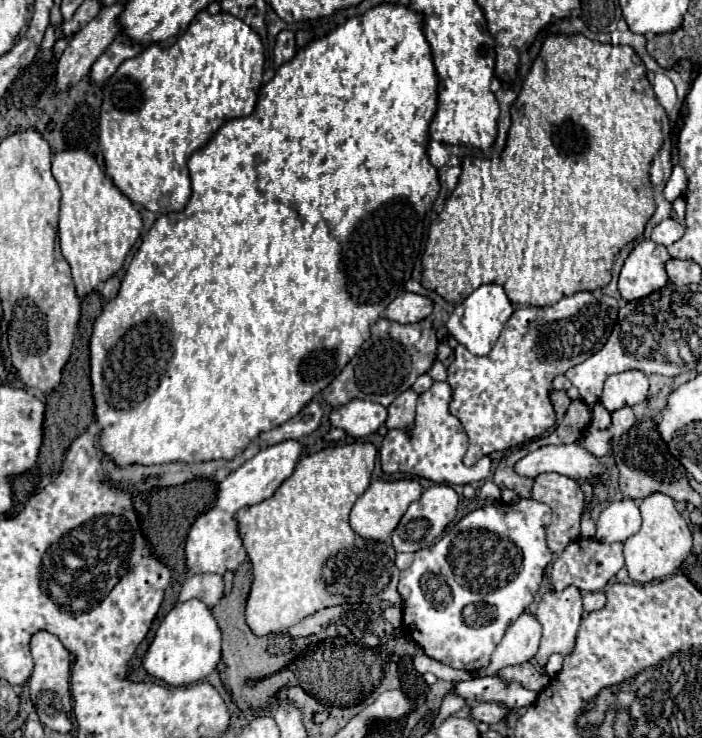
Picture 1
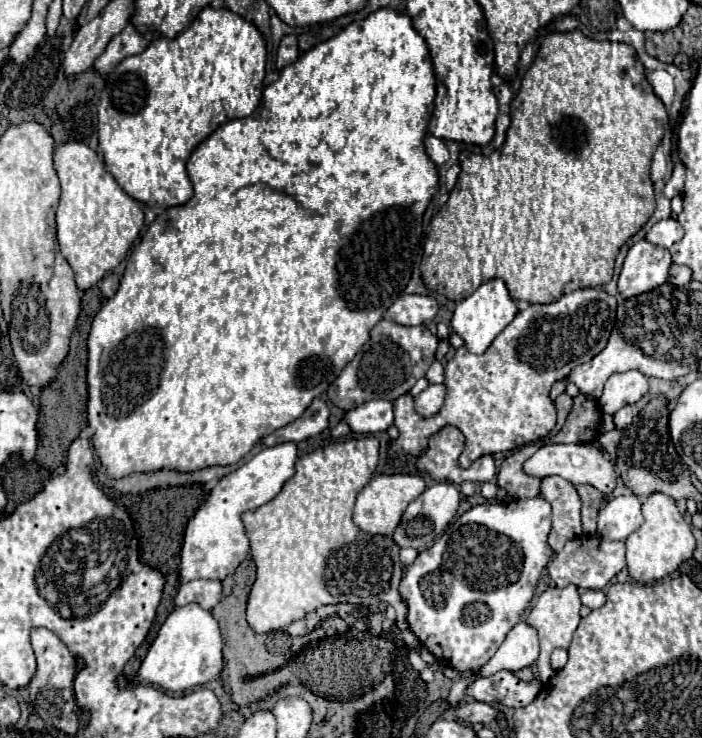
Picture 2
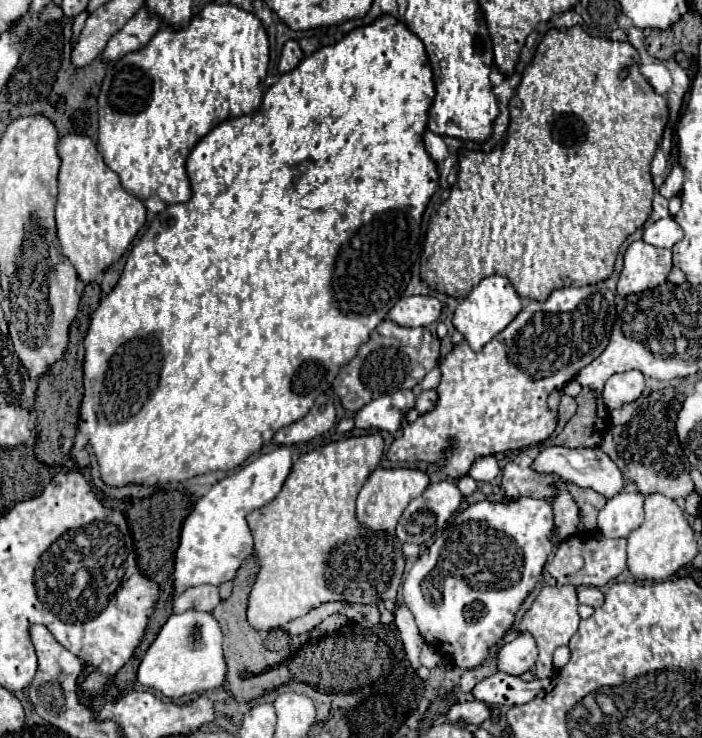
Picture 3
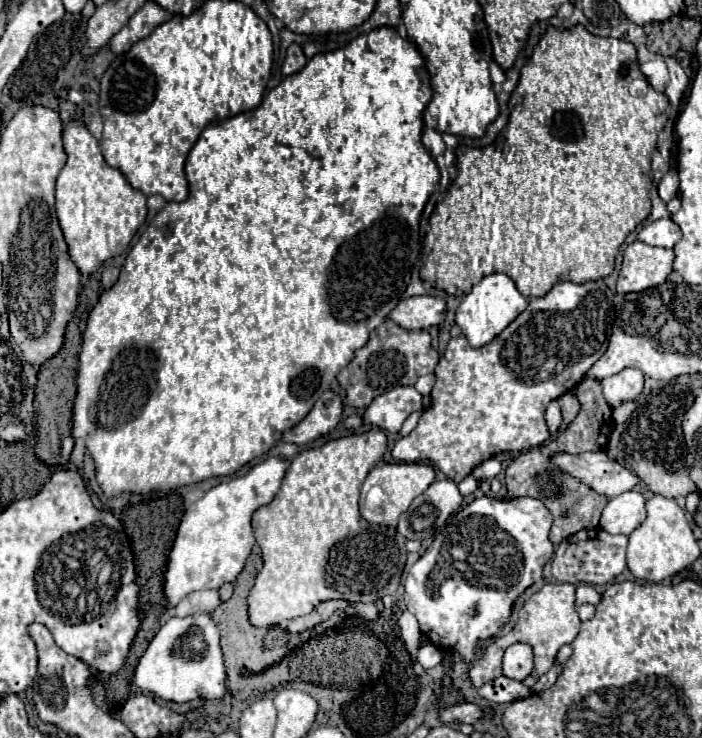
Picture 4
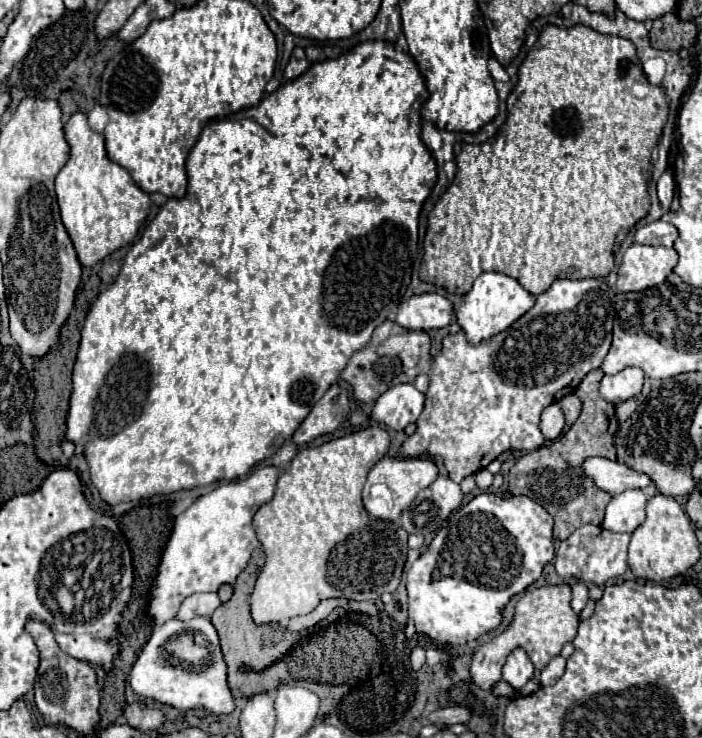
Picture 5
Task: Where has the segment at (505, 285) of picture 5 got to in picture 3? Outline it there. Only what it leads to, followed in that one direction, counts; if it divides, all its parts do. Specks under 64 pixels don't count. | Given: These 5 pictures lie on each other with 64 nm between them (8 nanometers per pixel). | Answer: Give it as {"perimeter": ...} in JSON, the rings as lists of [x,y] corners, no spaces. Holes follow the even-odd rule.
{"perimeter":[[[488,276],[484,278],[464,300],[460,300],[452,324],[466,338],[474,352],[480,352],[496,334],[500,334],[522,310],[522,298],[510,286],[504,276]]]}

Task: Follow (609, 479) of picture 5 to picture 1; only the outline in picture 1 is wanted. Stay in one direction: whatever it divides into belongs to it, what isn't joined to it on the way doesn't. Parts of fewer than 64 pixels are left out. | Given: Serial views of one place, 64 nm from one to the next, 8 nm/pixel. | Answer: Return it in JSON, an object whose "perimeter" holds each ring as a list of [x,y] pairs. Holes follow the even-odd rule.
{"perimeter":[[[578,444],[540,446],[514,464],[514,472],[528,478],[536,478],[542,472],[558,472],[572,476],[574,480],[584,480],[590,476],[600,476],[602,470],[604,466],[598,464],[596,456]]]}

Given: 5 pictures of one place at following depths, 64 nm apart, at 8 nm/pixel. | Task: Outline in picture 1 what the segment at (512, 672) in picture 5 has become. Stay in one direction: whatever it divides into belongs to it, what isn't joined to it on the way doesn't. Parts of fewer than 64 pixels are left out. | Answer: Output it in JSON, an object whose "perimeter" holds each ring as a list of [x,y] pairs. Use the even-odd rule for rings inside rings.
{"perimeter":[[[524,612],[506,632],[504,640],[498,644],[496,652],[492,654],[490,666],[480,670],[480,676],[494,676],[504,666],[514,666],[528,662],[538,652],[542,626],[534,612]]]}

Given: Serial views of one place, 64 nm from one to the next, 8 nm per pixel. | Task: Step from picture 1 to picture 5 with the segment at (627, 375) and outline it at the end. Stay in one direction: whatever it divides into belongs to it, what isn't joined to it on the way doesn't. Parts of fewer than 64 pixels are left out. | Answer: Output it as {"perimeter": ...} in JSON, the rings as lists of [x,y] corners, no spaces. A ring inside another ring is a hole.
{"perimeter":[[[624,368],[614,376],[604,376],[600,382],[600,396],[612,404],[636,398],[644,384],[644,372],[640,368]]]}

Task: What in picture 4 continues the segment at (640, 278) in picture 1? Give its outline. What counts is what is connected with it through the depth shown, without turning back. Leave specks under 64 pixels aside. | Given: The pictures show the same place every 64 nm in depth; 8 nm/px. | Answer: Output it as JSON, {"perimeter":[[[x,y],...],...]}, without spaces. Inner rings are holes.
{"perimeter":[[[640,240],[624,250],[624,262],[618,276],[618,294],[642,292],[664,284],[672,272],[674,252],[668,248],[654,248]]]}

